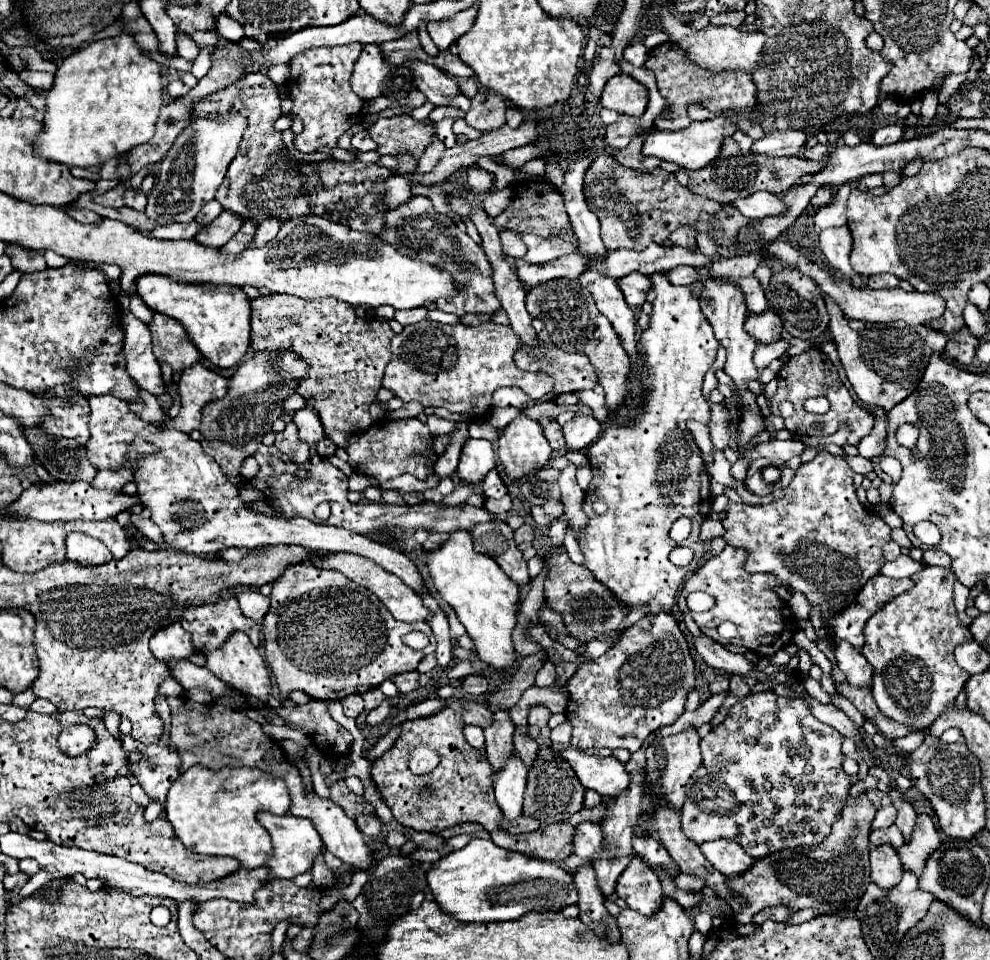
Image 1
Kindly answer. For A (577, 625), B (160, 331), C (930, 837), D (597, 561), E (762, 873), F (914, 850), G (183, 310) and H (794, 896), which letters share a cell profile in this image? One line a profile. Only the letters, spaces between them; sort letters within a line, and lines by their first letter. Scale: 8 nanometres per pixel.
A
B
C F
D
E H
G

